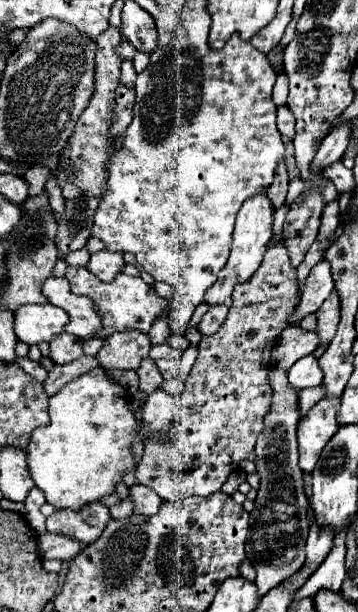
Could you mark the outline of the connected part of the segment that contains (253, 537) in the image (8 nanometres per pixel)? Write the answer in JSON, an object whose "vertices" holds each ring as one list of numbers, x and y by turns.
{"vertices":[[273,368,269,372,269,384,273,388,273,402,269,414,265,416,265,430,255,446,261,488,255,498,255,510,251,512,247,538,247,558,257,572,255,586,261,596,265,596,273,586,281,584,301,568,301,564,305,562,305,540,309,532,309,500,303,492,303,472,297,466,297,392,289,386,285,370]]}

